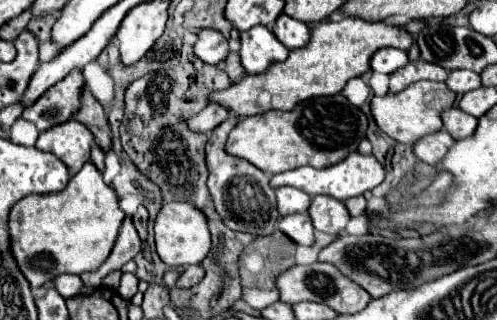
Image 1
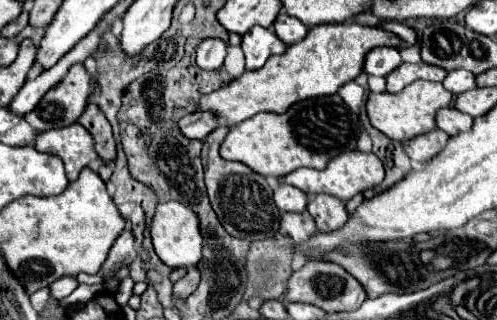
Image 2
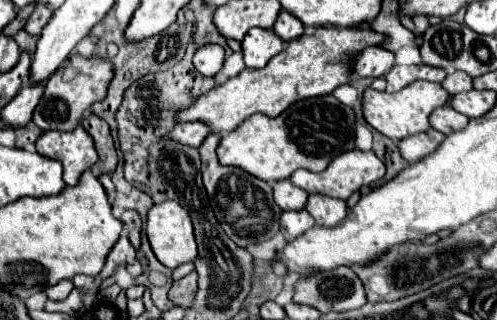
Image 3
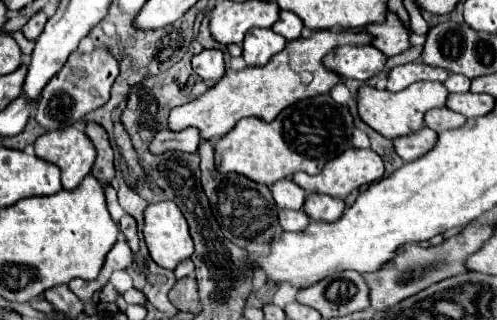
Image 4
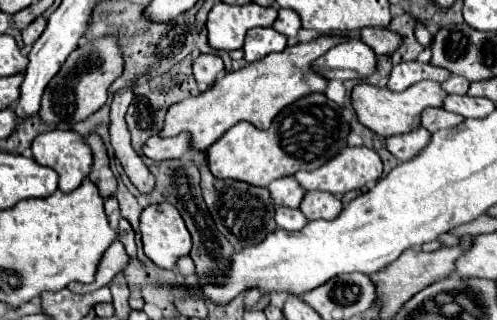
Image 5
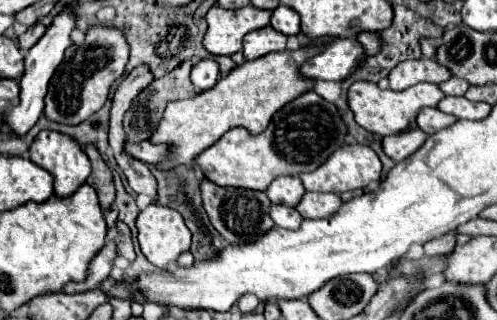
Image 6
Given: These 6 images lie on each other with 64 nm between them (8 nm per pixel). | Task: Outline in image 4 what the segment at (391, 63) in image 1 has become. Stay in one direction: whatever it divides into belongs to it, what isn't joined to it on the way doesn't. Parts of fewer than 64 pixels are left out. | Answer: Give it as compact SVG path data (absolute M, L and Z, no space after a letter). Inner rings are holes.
M340 46L326 56L324 64L338 72L342 78L368 80L378 76L388 62L388 56L370 46Z

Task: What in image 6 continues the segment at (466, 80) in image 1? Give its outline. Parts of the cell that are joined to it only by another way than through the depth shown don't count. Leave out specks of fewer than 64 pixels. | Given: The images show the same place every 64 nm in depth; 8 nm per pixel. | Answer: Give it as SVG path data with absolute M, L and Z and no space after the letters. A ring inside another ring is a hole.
M452 76L450 80L446 80L446 82L442 82L440 84L440 90L444 92L444 94L456 94L456 96L464 96L464 92L470 88L470 84L466 82L466 80L462 80L462 78L456 78L456 76Z

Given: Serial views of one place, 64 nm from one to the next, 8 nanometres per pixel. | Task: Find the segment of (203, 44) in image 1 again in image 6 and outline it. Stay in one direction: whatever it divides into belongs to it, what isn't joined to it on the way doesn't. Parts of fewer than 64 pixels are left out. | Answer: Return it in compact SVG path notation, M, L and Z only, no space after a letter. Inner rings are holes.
M206 58L206 60L200 60L194 68L192 68L192 84L202 92L202 90L208 90L216 84L218 80L218 62L212 60L212 58Z

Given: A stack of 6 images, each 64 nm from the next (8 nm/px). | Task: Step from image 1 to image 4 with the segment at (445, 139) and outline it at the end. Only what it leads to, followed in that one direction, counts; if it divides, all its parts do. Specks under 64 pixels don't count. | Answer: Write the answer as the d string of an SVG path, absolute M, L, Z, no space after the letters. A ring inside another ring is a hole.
M422 128L420 132L414 132L410 136L402 136L394 140L394 150L398 152L398 156L404 162L412 162L420 156L424 156L426 152L430 152L430 148L434 148L438 140L438 134L432 128Z

